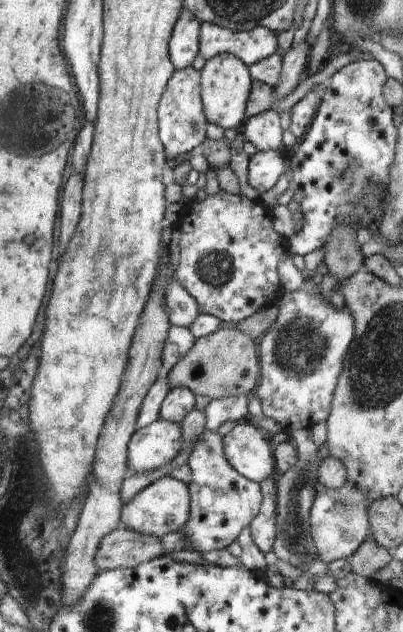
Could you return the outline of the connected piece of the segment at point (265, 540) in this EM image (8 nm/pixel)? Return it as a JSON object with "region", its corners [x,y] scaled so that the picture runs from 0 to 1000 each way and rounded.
{"region":[[[658,758],[645,764],[655,790],[648,794],[643,818],[618,831],[633,862],[660,877],[675,872],[682,862],[685,847],[692,843],[687,834],[687,763],[677,758]]]}

